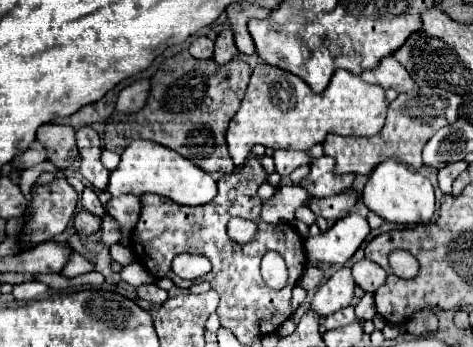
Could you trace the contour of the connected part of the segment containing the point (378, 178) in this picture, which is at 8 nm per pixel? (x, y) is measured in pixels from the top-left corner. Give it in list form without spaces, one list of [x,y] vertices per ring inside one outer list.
[[[386,160],[374,168],[370,174],[364,192],[362,192],[364,204],[382,216],[384,220],[398,222],[398,224],[418,224],[418,222],[428,222],[434,214],[434,188],[432,182],[420,174],[410,170],[406,164],[396,162],[396,160]]]

